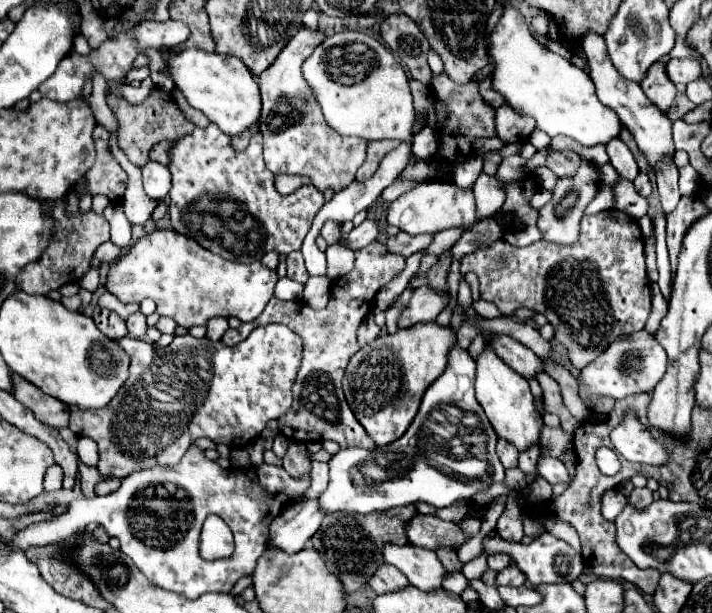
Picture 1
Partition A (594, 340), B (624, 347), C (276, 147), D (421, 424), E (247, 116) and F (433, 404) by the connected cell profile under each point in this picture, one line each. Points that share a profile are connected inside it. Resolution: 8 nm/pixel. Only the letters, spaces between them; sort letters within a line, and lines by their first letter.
A
B
C
D F
E

